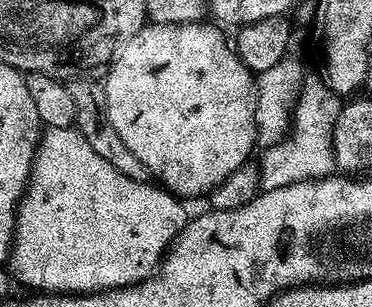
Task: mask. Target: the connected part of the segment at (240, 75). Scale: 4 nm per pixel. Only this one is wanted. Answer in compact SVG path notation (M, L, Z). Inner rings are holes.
M149 23L120 45L107 65L108 77L102 80L107 118L118 138L122 138L130 154L142 162L149 177L155 178L177 198L207 197L223 180L230 178L238 166L249 163L251 156L248 155L257 147L254 74L241 62L229 37L227 40L215 23L208 23Z

